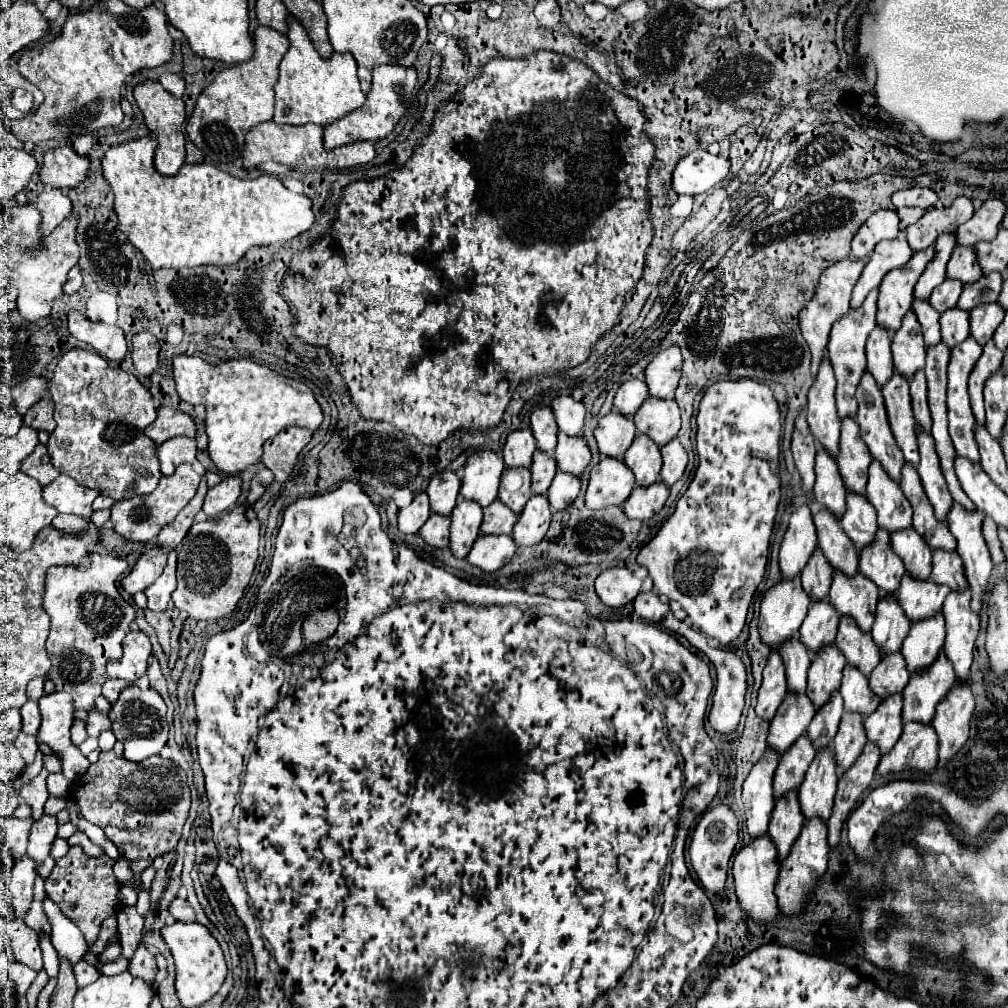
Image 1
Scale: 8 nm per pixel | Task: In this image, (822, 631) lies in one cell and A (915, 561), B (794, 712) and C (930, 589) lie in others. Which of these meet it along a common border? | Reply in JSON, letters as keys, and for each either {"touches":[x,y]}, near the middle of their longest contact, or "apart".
{"A":"apart","B":"apart","C":"apart"}

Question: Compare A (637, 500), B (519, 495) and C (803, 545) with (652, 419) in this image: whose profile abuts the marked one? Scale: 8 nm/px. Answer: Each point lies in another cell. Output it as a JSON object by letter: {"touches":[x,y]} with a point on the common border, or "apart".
{"A":"apart","B":"apart","C":"apart"}

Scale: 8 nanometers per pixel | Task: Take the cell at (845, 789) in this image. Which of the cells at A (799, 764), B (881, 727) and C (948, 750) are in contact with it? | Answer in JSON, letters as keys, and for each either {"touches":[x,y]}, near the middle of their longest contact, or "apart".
{"A":"apart","B":{"touches":[875,746]},"C":"apart"}

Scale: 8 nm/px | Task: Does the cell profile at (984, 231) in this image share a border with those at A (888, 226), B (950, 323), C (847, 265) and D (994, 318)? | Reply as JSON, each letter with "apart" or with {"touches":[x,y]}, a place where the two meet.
{"A":"apart","B":"apart","C":"apart","D":"apart"}

